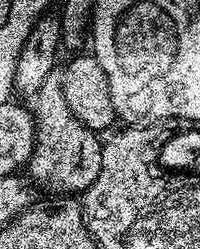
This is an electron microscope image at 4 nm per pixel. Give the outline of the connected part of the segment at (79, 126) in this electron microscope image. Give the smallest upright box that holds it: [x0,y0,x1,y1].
[28,70,103,194]

